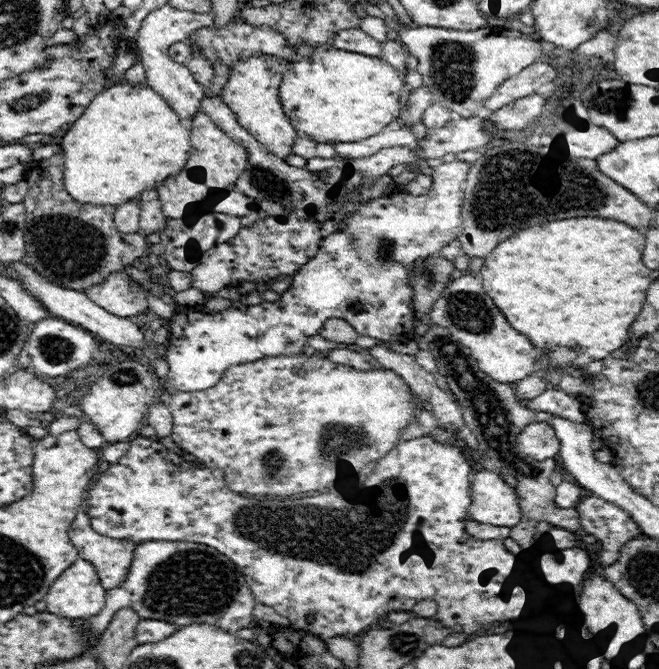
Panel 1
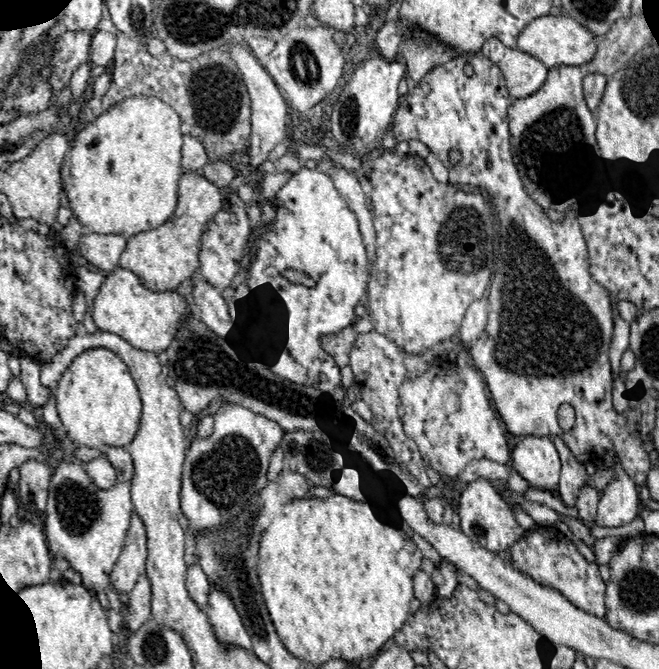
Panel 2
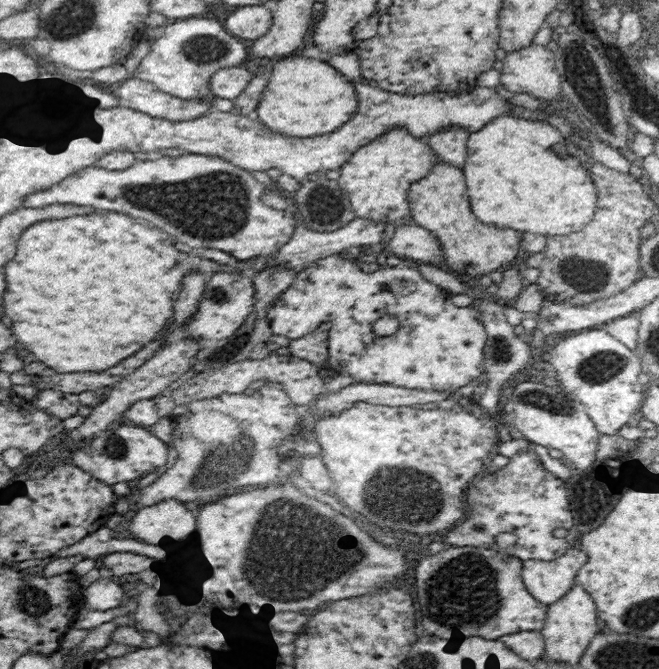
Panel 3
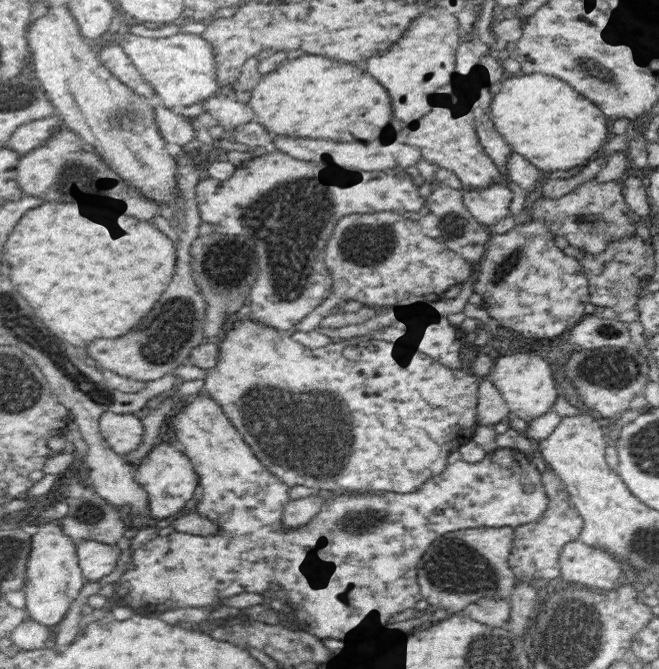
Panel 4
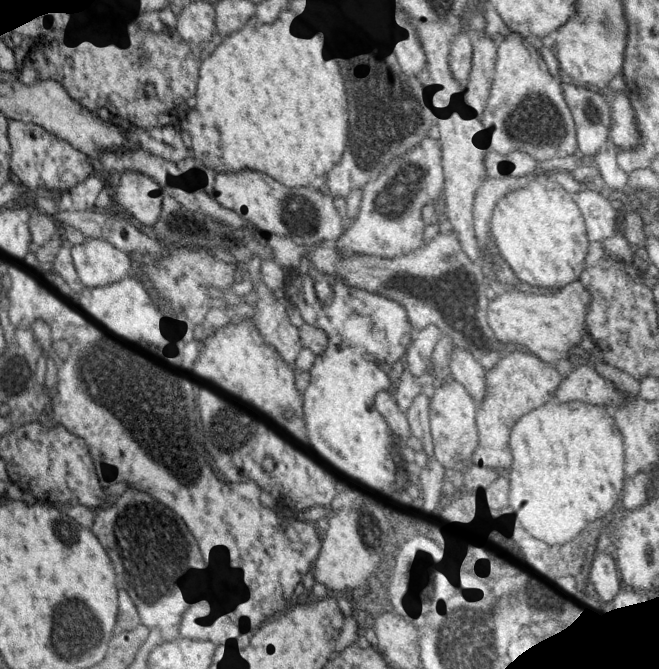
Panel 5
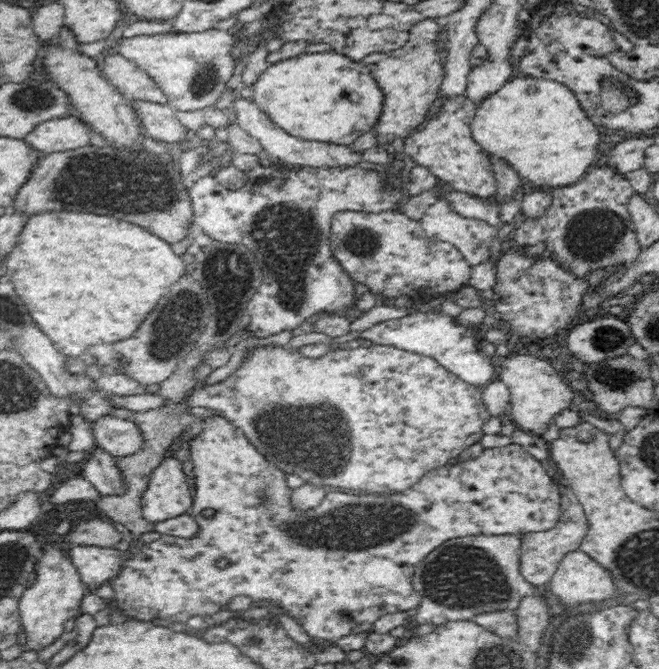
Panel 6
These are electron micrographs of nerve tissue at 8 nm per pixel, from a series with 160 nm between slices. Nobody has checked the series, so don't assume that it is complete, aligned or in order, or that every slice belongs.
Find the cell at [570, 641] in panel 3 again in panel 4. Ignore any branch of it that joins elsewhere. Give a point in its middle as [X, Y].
[582, 566]

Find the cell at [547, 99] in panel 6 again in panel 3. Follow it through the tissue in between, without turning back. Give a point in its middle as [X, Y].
[514, 180]

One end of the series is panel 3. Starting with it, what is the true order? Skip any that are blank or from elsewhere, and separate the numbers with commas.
3, 2, 5, 1, 6, 4

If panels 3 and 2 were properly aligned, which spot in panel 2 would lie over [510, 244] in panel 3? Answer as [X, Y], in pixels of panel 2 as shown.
[207, 174]

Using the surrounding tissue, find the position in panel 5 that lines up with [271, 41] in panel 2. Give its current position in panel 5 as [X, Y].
[453, 598]

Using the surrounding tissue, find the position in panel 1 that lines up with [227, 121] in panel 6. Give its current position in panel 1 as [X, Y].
[431, 121]

